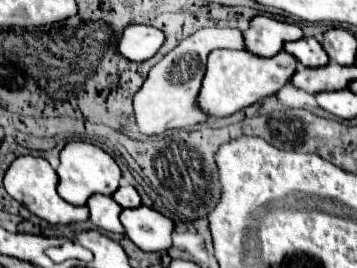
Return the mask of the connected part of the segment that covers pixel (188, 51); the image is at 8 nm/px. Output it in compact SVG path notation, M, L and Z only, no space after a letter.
M220 27L200 29L194 35L186 37L178 47L174 47L150 69L148 79L134 97L134 115L140 133L160 135L170 129L184 129L210 119L210 115L198 107L196 99L206 71L206 57L214 49L246 49L242 31Z

